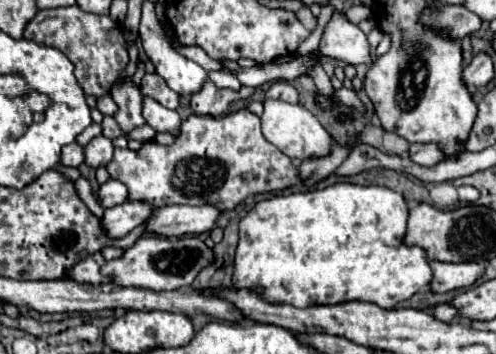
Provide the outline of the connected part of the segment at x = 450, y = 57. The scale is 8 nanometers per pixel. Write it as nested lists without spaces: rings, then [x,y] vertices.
[[[379,23],[379,25],[385,33],[391,35],[393,43],[389,53],[377,57],[375,63],[369,67],[365,77],[365,91],[381,119],[381,127],[385,131],[393,131],[401,135],[409,143],[435,143],[441,147],[447,159],[455,159],[465,149],[465,141],[469,139],[469,131],[477,115],[477,105],[473,103],[471,93],[461,81],[461,71],[463,71],[461,47],[453,39],[439,39],[435,47],[403,47],[397,37],[397,31],[391,29],[389,23]]]

